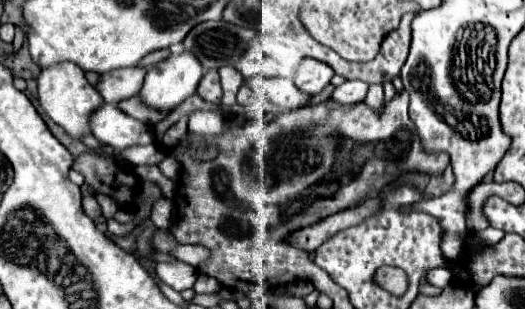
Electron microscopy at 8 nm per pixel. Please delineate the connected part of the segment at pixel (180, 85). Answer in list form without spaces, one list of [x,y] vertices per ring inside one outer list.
[[[190,52],[170,54],[146,72],[140,96],[150,108],[170,112],[196,94],[202,76],[202,64]]]

